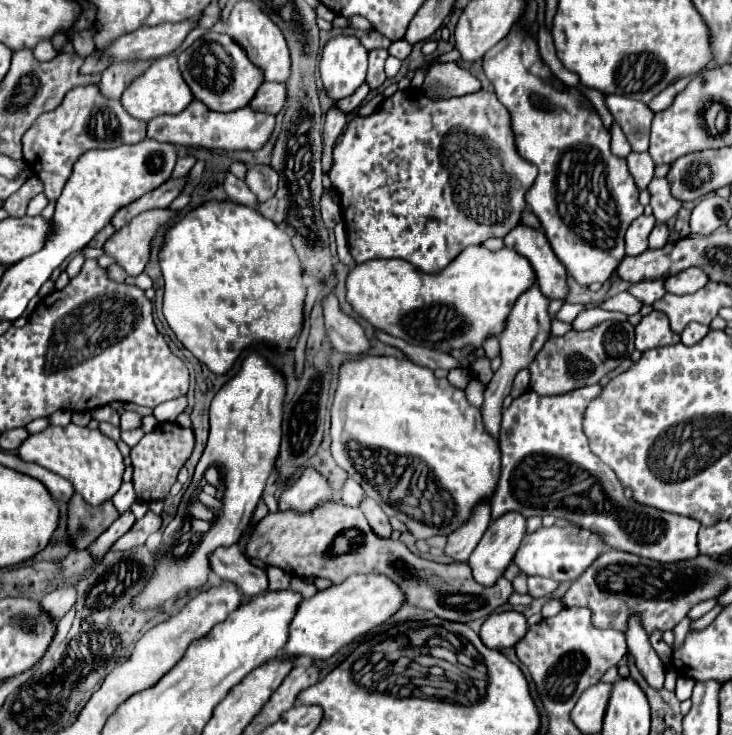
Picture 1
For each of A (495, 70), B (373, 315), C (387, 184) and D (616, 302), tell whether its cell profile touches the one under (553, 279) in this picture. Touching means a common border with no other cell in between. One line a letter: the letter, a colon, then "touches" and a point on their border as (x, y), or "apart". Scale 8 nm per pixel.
A: touches (553, 252)
B: touches (526, 259)
C: touches (511, 228)
D: apart

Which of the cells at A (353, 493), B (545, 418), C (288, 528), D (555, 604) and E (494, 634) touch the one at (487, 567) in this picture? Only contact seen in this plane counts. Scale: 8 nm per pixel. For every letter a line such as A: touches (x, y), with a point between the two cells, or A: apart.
A: apart
B: touches (511, 511)
C: touches (477, 581)
D: apart
E: apart

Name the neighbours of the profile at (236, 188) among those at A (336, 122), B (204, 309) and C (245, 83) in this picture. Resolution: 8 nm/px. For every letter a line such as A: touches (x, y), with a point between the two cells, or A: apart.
A: apart
B: touches (240, 203)
C: apart

